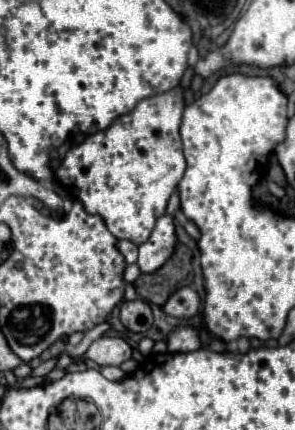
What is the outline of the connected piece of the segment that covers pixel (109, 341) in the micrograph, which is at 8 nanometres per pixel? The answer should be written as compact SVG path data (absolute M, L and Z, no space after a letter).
M100 337L86 351L86 359L94 361L100 367L122 365L130 357L132 357L132 349L120 337Z

